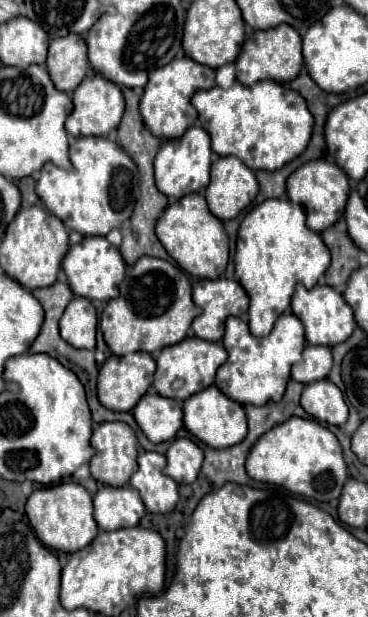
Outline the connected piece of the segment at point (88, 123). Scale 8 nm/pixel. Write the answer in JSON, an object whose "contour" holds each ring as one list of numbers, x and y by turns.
{"contour":[[89,72,83,78,83,82,73,92,73,104,75,108,65,122,65,128,71,136,107,136,113,128,119,126,125,112,125,100,121,90,99,72]]}

